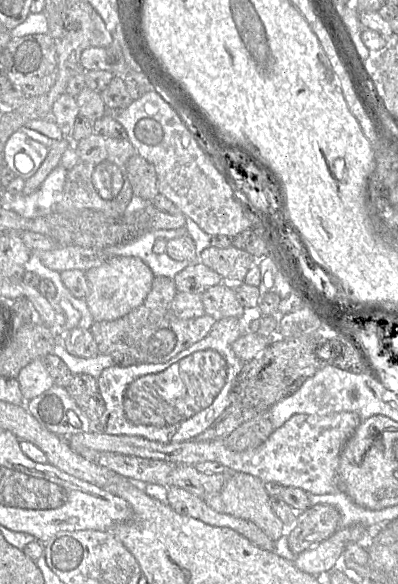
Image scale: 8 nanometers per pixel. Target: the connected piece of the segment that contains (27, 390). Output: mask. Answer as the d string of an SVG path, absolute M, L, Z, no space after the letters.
M35 359L22 368L17 376L25 402L39 396L54 385L42 359Z

